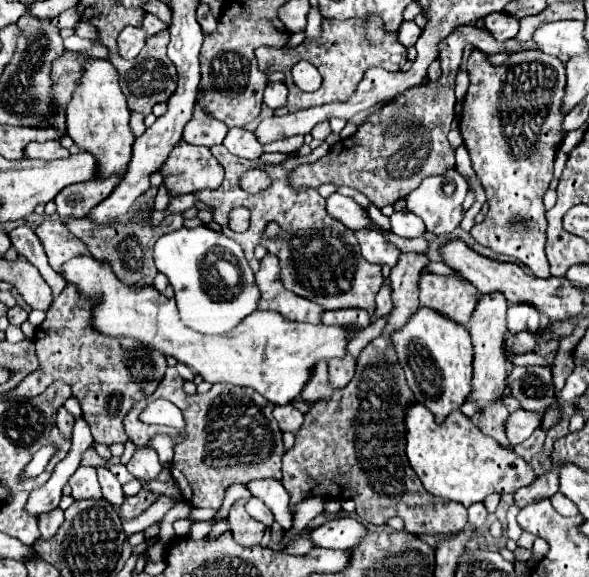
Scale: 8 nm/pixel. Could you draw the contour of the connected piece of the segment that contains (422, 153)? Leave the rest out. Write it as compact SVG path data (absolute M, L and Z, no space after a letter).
M460 26L444 44L440 44L438 60L442 68L442 76L438 82L420 84L414 88L404 90L402 94L394 96L388 104L380 110L372 112L360 126L358 132L346 140L336 142L328 156L312 162L302 164L290 172L290 182L296 190L300 188L318 188L320 184L336 184L336 186L352 186L364 192L372 204L378 208L386 204L394 204L400 198L406 198L412 190L420 186L420 182L428 176L440 176L454 168L454 150L448 142L448 132L454 120L454 78L456 70L462 62L464 44L472 44L474 48L496 54L496 52L520 52L528 48L536 48L532 40L520 44L516 40L508 40L498 44L486 28L474 26Z

